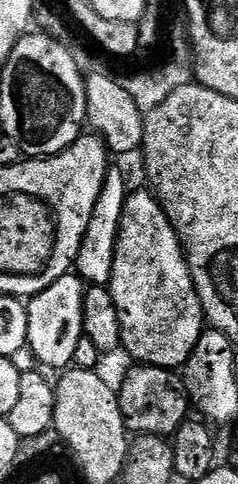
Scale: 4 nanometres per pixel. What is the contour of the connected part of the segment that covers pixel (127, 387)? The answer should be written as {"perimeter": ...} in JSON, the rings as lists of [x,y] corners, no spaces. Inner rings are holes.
{"perimeter":[[[133,365],[119,386],[117,400],[125,418],[125,430],[137,435],[171,437],[190,418],[191,400],[184,378],[167,367]]]}

